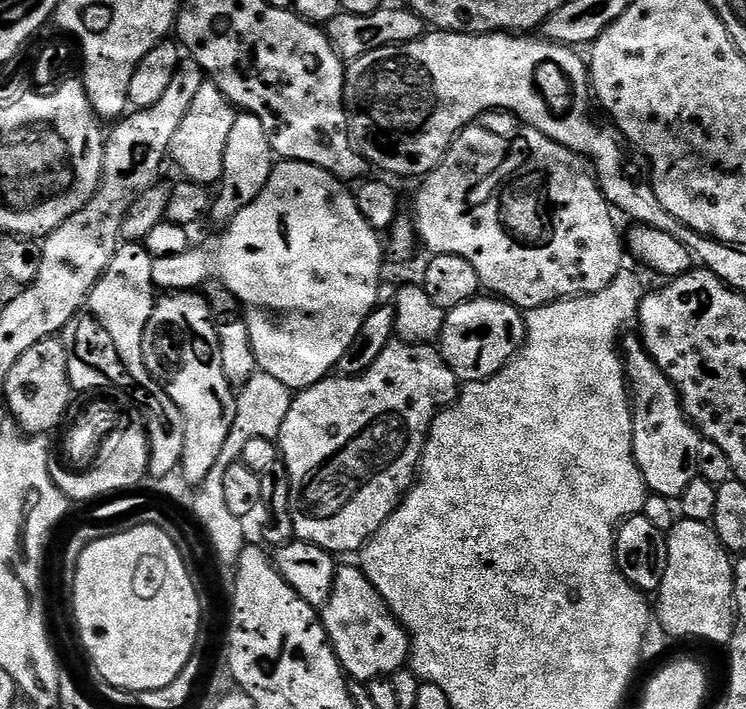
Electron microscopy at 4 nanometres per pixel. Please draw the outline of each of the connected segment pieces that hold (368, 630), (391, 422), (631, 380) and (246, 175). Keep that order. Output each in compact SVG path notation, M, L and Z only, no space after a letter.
M341 563L337 567L330 598L322 609L328 641L332 644L341 668L353 681L367 682L391 678L409 663L408 632L396 620L396 615L388 609L378 590L374 590L364 569L352 564Z
M393 338L386 346L386 350L382 350L382 354L378 354L374 366L367 368L358 377L344 378L339 382L341 383L341 392L336 392L336 384L332 381L332 378L325 378L319 380L314 386L295 393L290 406L290 414L286 414L286 422L282 422L282 430L278 437L278 452L290 478L290 514L292 515L292 525L296 531L295 539L305 540L306 543L325 548L327 552L333 554L339 554L339 552L356 554L371 540L372 535L384 525L386 518L390 518L390 514L394 514L396 507L404 500L405 494L416 483L420 467L420 455L424 452L424 443L428 440L428 431L432 425L432 419L442 409L456 401L458 381L454 370L450 370L450 366L444 360L444 355L440 352L439 347L431 344L408 344L405 340Z
M639 335L623 337L622 359L632 401L632 453L644 479L644 485L651 495L665 496L673 502L679 501L682 490L686 490L686 486L690 486L690 482L697 476L694 458L698 451L698 442L702 437L688 419L684 407L680 405L680 395L677 394L675 386L670 382L667 374L656 365L654 358L650 358Z
M241 111L237 115L234 127L230 129L230 142L226 144L226 158L224 159L224 173L218 181L218 187L210 200L210 220L217 226L223 226L232 221L270 182L272 172L276 169L278 157L276 149L270 142L270 134L262 121L252 112Z

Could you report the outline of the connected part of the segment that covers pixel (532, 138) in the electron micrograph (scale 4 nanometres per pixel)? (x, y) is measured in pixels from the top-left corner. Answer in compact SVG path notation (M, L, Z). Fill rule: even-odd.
M469 126L460 133L452 142L448 153L444 155L444 161L433 171L423 177L420 193L416 196L416 235L419 243L429 248L432 256L442 254L454 254L458 258L466 258L474 270L478 270L478 278L485 289L488 288L493 297L506 300L514 307L521 310L537 308L543 304L553 304L559 300L568 300L572 296L589 296L598 294L598 290L606 290L610 282L625 267L624 256L626 248L622 243L622 236L616 233L616 220L614 209L607 200L604 199L596 184L591 171L579 168L576 153L571 152L566 146L546 138L546 134L533 132L531 130L521 131L519 136L514 138L498 138L498 134L490 134L490 130L479 126Z

